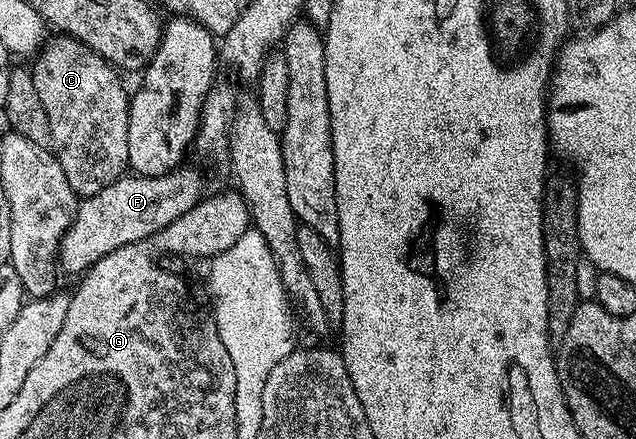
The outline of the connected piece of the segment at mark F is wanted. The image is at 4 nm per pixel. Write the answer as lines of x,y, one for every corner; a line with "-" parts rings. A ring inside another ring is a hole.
180,165
159,178
124,176
109,184
109,188
101,188
101,192
82,199
59,245
57,262
60,269
80,275
101,260
101,256
125,244
144,242
149,236
163,234
166,226
174,227
177,216
185,216
189,208
205,197
202,172
187,165

